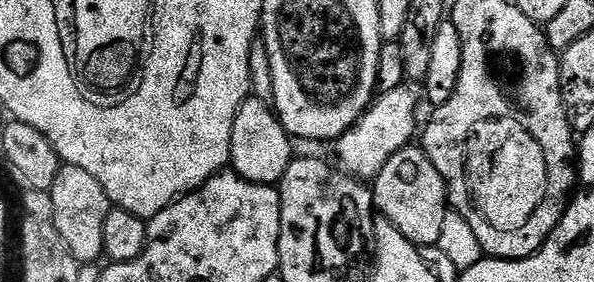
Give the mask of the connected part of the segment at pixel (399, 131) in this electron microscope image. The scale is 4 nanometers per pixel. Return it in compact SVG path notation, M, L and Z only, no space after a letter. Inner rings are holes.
M404 86L382 93L364 112L363 117L344 136L339 137L338 147L343 147L341 164L352 177L363 182L374 181L375 177L381 174L385 162L389 162L389 158L393 158L393 154L408 147L414 141L411 140L414 136L416 139L415 107L418 106L419 100L421 104L421 96L420 93L418 96L410 87Z

